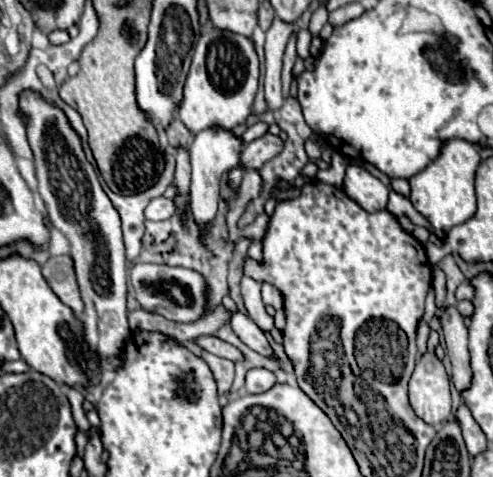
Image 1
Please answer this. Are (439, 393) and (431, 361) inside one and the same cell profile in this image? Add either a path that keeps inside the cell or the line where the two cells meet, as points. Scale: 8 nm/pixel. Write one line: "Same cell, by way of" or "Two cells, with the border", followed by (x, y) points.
Same cell, by way of (437, 376)

